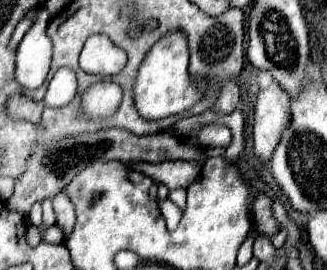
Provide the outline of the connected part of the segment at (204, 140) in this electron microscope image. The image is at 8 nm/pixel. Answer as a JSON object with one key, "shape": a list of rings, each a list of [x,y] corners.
{"shape":[[[207,125],[197,133],[201,147],[229,147],[231,131],[225,125]]]}

